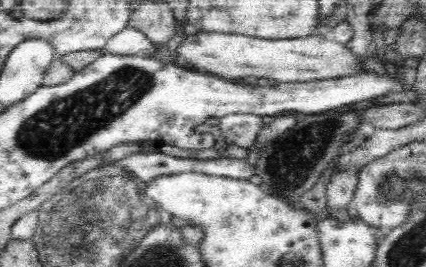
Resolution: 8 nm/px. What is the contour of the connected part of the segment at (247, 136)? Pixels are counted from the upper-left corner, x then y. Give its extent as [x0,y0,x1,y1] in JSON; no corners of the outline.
[217,113,264,148]

